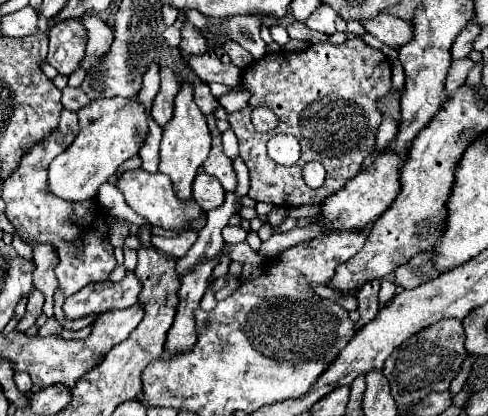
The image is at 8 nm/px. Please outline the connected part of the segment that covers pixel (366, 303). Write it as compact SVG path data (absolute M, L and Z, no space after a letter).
M371 281L371 283L365 283L355 299L357 299L357 311L361 313L361 319L355 323L355 331L359 331L363 325L367 325L371 319L375 319L377 311L379 311L379 299L377 299L377 293L379 293L379 283L381 281Z

